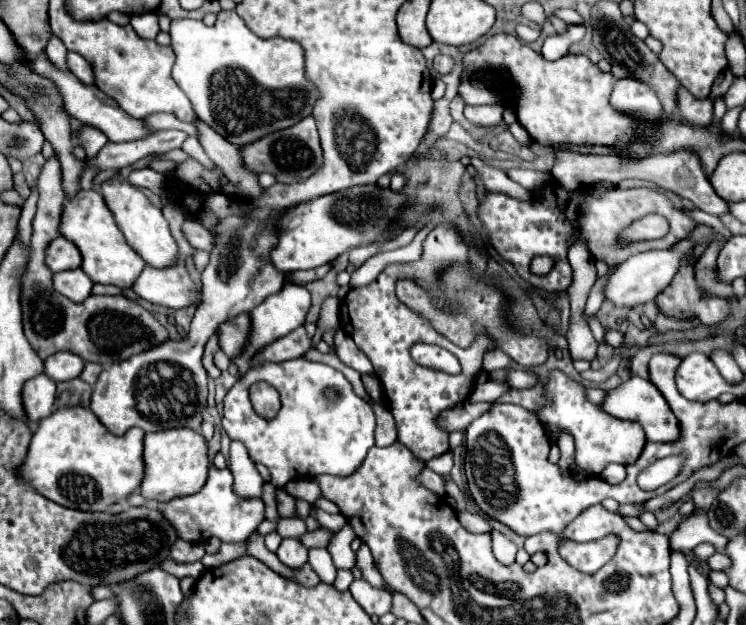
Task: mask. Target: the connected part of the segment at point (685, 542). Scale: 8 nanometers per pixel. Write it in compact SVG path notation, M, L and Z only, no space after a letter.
M696 510L694 516L684 518L670 538L674 550L694 548L700 542L712 542L718 552L724 552L724 546L728 542L724 540L724 536L718 536L718 532L712 532L712 528L708 528L708 517L704 510Z

